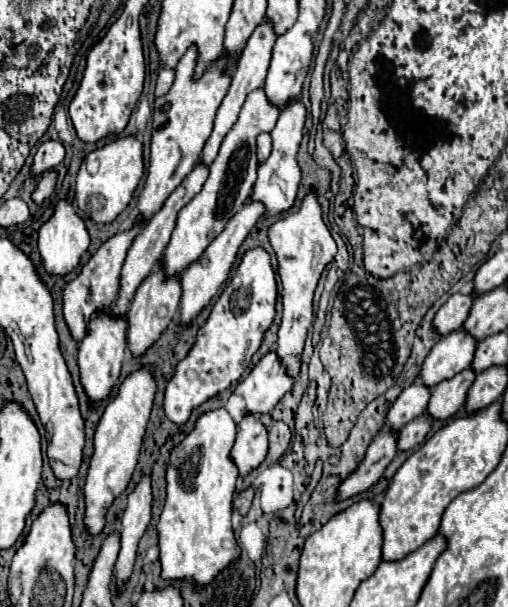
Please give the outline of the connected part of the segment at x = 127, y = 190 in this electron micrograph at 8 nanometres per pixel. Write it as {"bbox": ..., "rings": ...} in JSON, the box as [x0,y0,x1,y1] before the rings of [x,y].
{"bbox":[76,136,142,224],"rings":[[[122,136],[110,140],[106,146],[96,148],[84,158],[76,178],[76,204],[98,224],[112,222],[128,206],[142,174],[142,140],[138,136]]]}

